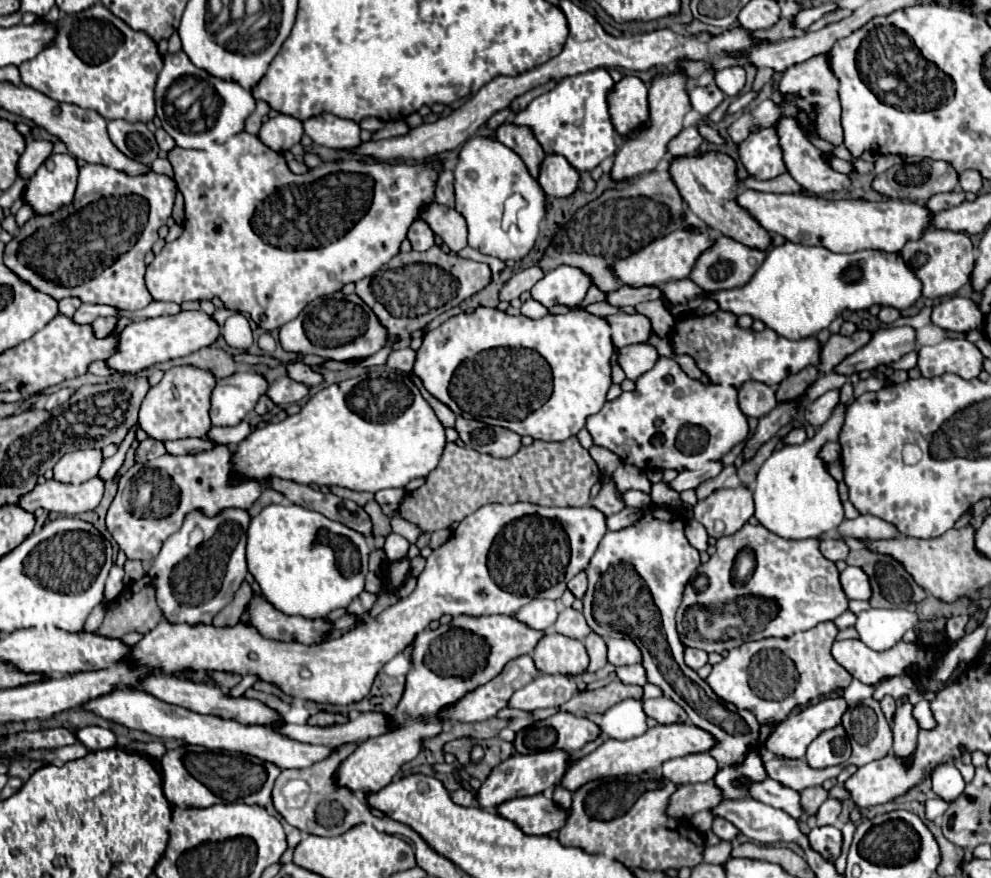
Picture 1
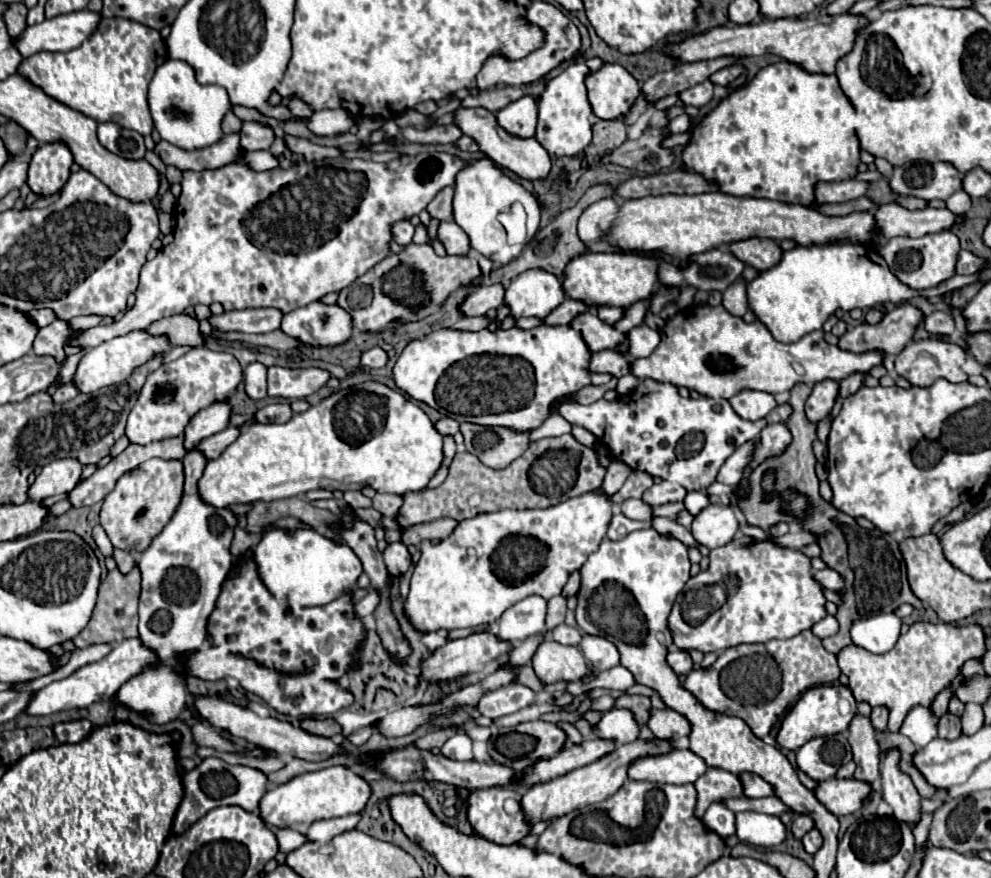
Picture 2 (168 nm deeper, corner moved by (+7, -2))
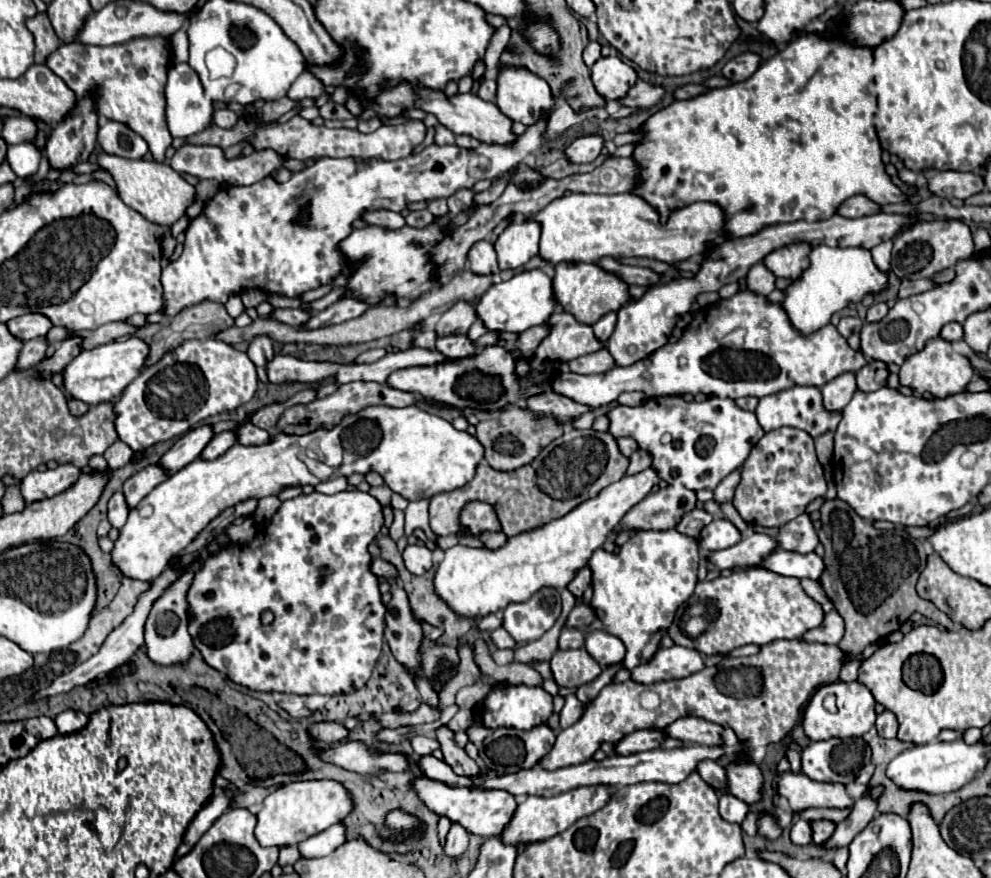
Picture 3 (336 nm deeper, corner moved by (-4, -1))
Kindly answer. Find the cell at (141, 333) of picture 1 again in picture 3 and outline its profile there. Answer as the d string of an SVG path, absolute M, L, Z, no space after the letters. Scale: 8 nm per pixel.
M135 337L99 345L91 351L81 351L63 369L63 389L71 399L79 399L87 405L109 403L121 395L123 387L127 387L127 383L131 383L135 379L135 375L139 375L139 369L145 363L147 353L149 353L147 343L143 343L141 339L135 339Z

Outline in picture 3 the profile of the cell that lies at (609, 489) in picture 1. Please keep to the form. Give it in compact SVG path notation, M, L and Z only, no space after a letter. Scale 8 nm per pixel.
M637 449L629 459L631 459L631 463L629 463L627 473L629 473L629 475L635 475L635 473L647 469L647 467L651 465L651 459L653 459L653 457L651 457L651 453L647 453L647 451L643 451L643 449Z

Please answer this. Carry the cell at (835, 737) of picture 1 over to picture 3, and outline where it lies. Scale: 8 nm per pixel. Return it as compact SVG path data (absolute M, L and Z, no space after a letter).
M861 737L813 741L801 753L801 773L821 783L851 785L867 761L867 743Z

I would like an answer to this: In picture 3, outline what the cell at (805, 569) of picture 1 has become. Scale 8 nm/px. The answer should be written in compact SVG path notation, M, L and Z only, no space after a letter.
M749 567L743 571L733 571L727 577L717 577L713 581L703 581L695 587L697 599L711 599L717 617L709 627L695 639L685 635L679 617L665 631L675 645L697 649L703 655L729 653L741 645L767 645L777 639L799 639L805 631L819 627L823 621L823 611L817 601L805 595L799 579L783 579L781 575L771 575L771 571L759 571L759 567Z

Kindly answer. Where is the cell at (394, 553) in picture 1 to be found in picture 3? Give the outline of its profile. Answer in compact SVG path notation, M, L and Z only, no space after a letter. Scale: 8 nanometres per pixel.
M407 545L407 549L403 551L403 559L413 575L423 575L433 567L433 551L425 545Z

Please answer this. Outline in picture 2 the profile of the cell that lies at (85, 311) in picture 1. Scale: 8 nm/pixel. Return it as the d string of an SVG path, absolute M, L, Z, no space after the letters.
M54 320L50 326L42 328L34 340L34 352L38 356L52 356L56 358L58 366L64 366L66 354L64 354L64 336L70 336L72 328L66 320Z

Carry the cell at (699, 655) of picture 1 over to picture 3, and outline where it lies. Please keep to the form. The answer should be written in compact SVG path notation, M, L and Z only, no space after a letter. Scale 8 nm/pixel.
M669 647L669 649L659 649L655 655L637 665L631 673L631 679L643 685L667 681L667 679L679 679L683 675L691 675L695 671L701 671L705 667L703 657L695 649L687 647Z

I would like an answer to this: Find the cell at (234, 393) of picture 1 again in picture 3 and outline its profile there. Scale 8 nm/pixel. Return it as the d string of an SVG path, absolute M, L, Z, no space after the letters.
M197 427L197 429L191 429L189 433L185 433L183 437L179 437L175 441L175 445L165 453L161 455L161 459L157 461L157 465L167 473L167 475L173 475L177 473L179 469L183 469L185 465L189 465L191 461L195 461L203 447L209 443L209 439L213 437L213 431L211 427Z

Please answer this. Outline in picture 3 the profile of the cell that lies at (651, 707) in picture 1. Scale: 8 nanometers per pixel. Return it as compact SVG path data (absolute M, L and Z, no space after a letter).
M677 719L665 731L675 739L681 739L687 743L699 743L707 747L715 747L723 741L723 727L703 719Z

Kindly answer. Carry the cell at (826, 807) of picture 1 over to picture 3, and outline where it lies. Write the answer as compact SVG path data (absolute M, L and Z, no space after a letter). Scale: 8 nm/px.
M799 819L793 827L791 827L791 833L789 833L791 841L795 845L809 845L813 843L811 841L811 825L805 821L805 819Z

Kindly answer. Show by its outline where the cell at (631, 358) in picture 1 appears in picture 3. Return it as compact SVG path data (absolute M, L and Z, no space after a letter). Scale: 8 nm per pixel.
M599 349L595 353L589 353L589 355L583 355L579 359L573 359L569 363L569 369L573 373L579 373L579 375L591 375L591 373L603 373L603 371L609 371L611 367L615 367L615 361L611 359L609 351L607 349Z

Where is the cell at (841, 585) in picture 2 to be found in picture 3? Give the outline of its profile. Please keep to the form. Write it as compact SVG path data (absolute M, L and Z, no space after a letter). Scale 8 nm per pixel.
M777 549L771 555L767 555L765 559L761 559L761 563L757 563L757 567L769 569L769 571L783 575L783 577L819 579L823 573L823 559L817 553L801 555L795 551Z

